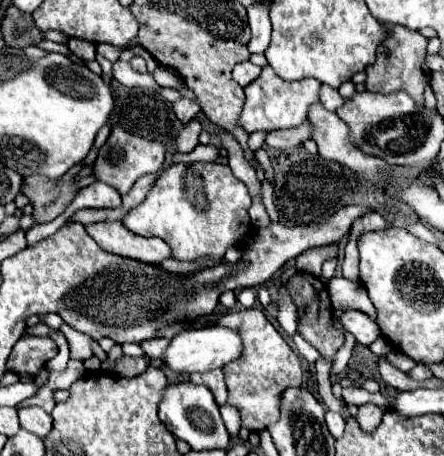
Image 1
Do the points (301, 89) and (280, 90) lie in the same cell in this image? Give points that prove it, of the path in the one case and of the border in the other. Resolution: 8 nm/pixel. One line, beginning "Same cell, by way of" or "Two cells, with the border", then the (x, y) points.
Same cell, by way of (291, 89)

